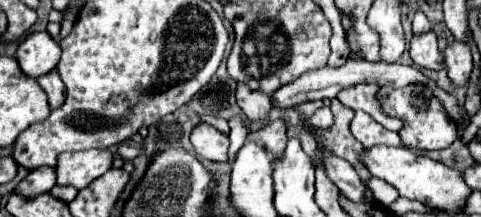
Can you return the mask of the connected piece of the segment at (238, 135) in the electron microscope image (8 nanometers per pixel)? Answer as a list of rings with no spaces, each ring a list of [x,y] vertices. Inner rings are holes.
[[[233,115],[229,119],[229,139],[231,139],[229,157],[233,159],[237,155],[237,151],[243,147],[243,143],[247,141],[247,125],[245,125],[243,115]]]

